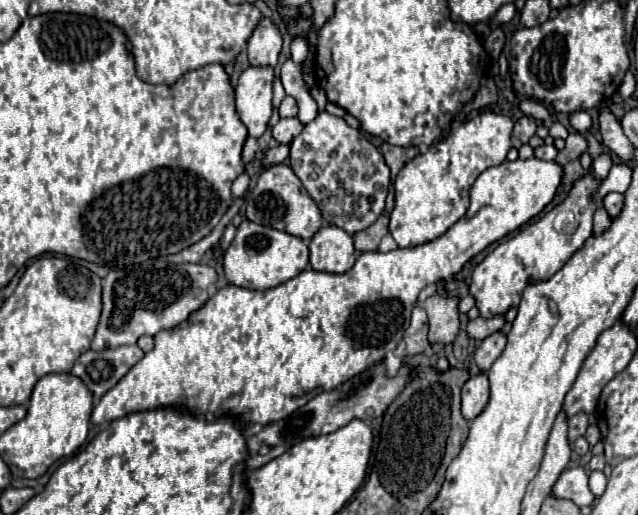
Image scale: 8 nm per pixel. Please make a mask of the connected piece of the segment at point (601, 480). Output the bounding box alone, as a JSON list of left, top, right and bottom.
[589,471,607,497]

